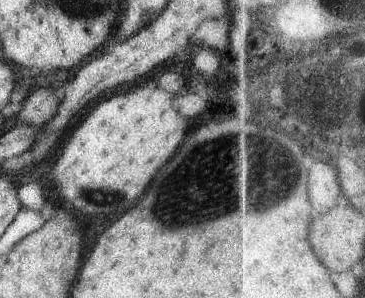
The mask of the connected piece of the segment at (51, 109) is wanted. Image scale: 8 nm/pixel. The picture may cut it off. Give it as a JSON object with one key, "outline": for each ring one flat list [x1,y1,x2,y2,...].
{"outline":[[39,88,28,94,21,110,16,114,18,123,33,128,44,126,57,112,60,100,61,92,49,88]]}

